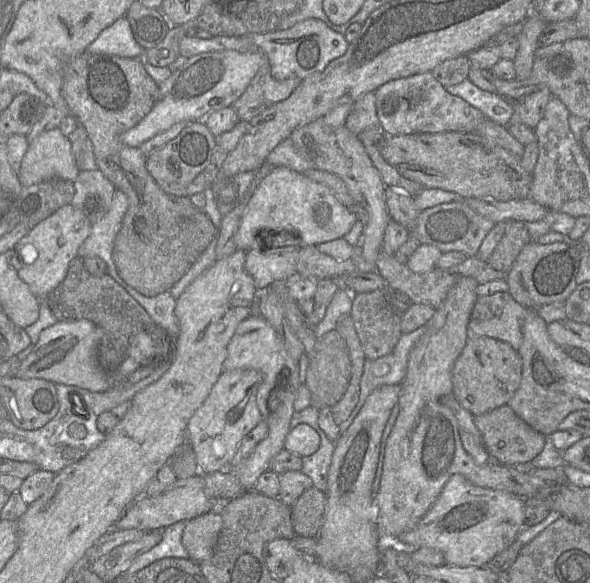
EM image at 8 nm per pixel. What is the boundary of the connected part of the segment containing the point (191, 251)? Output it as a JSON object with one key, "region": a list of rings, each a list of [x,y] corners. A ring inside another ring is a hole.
{"region":[[[84,51],[83,53],[63,63],[63,82],[61,94],[70,110],[71,115],[77,120],[79,124],[81,124],[85,128],[87,137],[93,144],[93,150],[98,169],[104,174],[104,176],[108,180],[112,182],[116,189],[124,192],[129,199],[129,207],[124,215],[122,227],[117,233],[113,244],[112,258],[116,266],[117,272],[123,279],[123,281],[125,281],[125,283],[133,287],[139,293],[146,297],[154,297],[158,294],[161,294],[162,292],[170,291],[172,286],[183,277],[183,275],[198,259],[198,257],[205,251],[210,242],[213,239],[216,239],[217,228],[213,225],[213,223],[203,210],[197,209],[191,204],[178,204],[178,202],[175,201],[176,197],[165,193],[156,183],[151,174],[148,172],[146,168],[147,156],[141,151],[141,149],[139,147],[126,146],[120,141],[120,135],[137,125],[152,110],[152,108],[159,99],[160,87],[146,72],[144,68],[144,62],[146,62],[144,59],[139,58],[124,58],[108,54],[92,54]]]}

